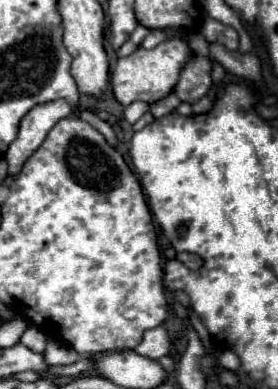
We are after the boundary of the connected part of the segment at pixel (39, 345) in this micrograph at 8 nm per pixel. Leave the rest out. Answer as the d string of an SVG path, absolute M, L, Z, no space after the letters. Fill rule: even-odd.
M29 326L23 332L23 336L21 336L21 344L25 344L33 352L43 352L45 350L45 344L47 344L47 338L43 336L43 332L39 332L37 328Z

